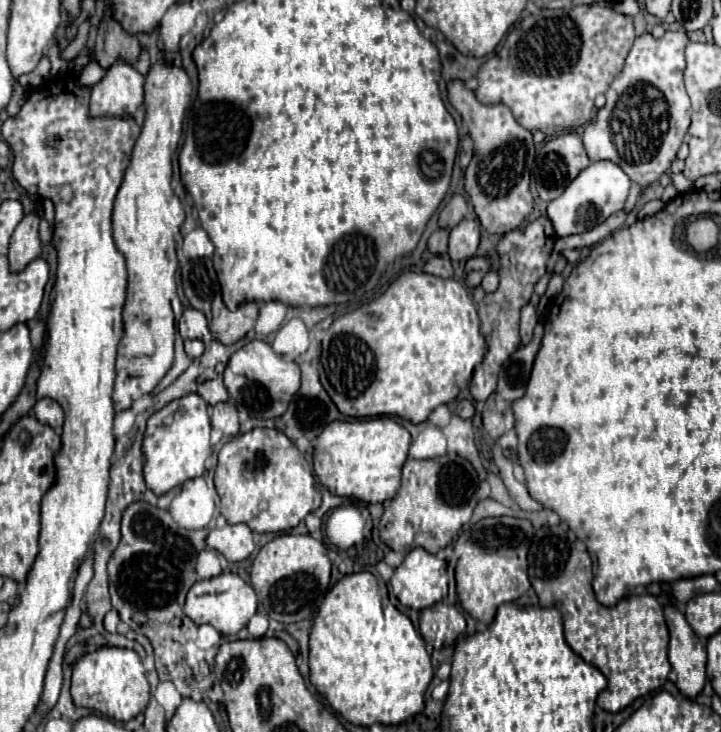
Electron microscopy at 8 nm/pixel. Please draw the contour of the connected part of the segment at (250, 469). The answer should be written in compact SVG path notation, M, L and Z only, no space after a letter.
M254 428L226 442L218 452L214 484L220 496L220 512L226 522L244 522L252 532L260 534L286 532L298 526L298 522L322 502L304 454L276 428Z

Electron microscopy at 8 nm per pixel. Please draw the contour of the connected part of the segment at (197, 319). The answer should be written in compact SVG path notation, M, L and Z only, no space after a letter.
M186 308L180 322L178 322L178 332L180 336L186 338L198 338L202 340L208 334L208 324L206 324L206 316L200 310L194 308Z

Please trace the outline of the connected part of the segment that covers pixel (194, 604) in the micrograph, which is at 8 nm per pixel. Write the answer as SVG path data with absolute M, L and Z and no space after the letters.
M224 572L210 580L198 580L190 588L186 604L184 604L184 614L194 624L210 624L222 636L238 634L248 624L248 620L256 614L256 610L258 610L258 596L254 588L246 584L238 574L232 574L232 572Z

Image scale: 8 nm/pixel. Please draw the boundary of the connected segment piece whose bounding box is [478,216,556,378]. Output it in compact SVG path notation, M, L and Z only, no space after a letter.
M546 216L536 218L530 222L524 230L512 230L504 234L496 246L500 254L500 286L496 292L486 294L484 300L478 304L478 316L482 320L482 334L488 344L488 354L484 358L484 370L494 378L502 366L502 362L520 346L520 334L518 334L518 320L520 310L524 304L528 304L536 280L546 272L546 258L550 256L554 248L554 228L552 222Z

